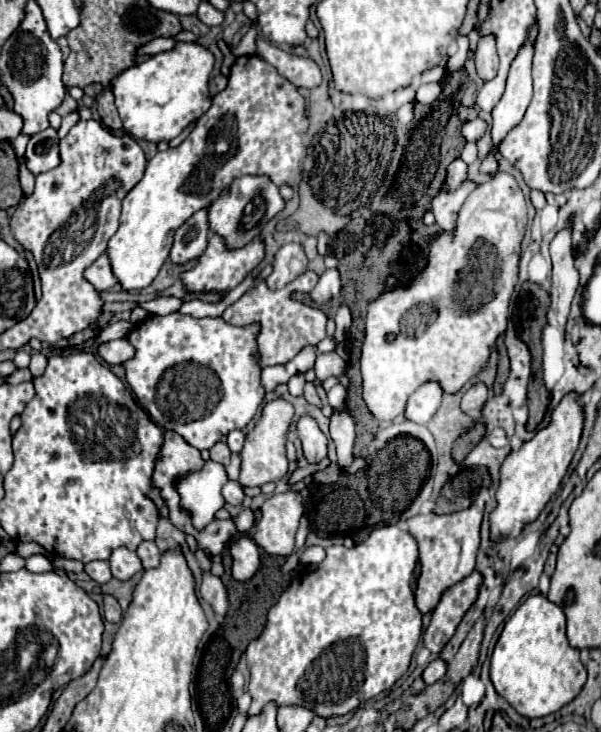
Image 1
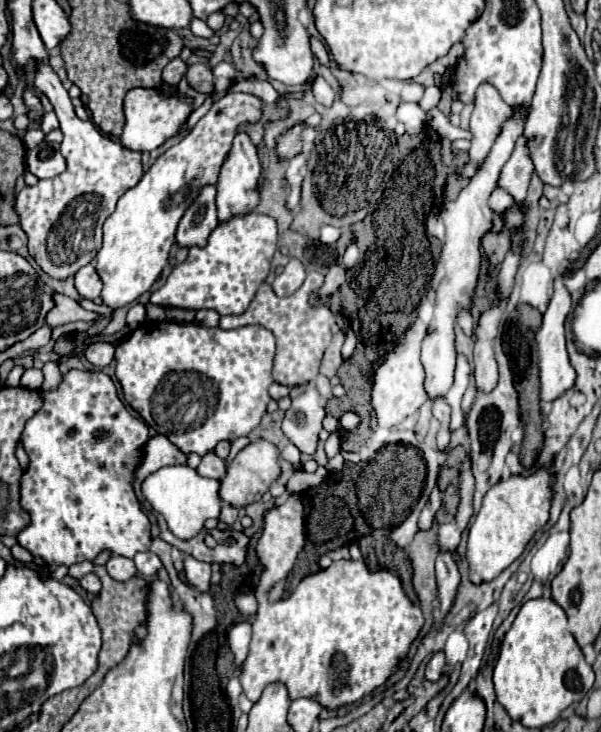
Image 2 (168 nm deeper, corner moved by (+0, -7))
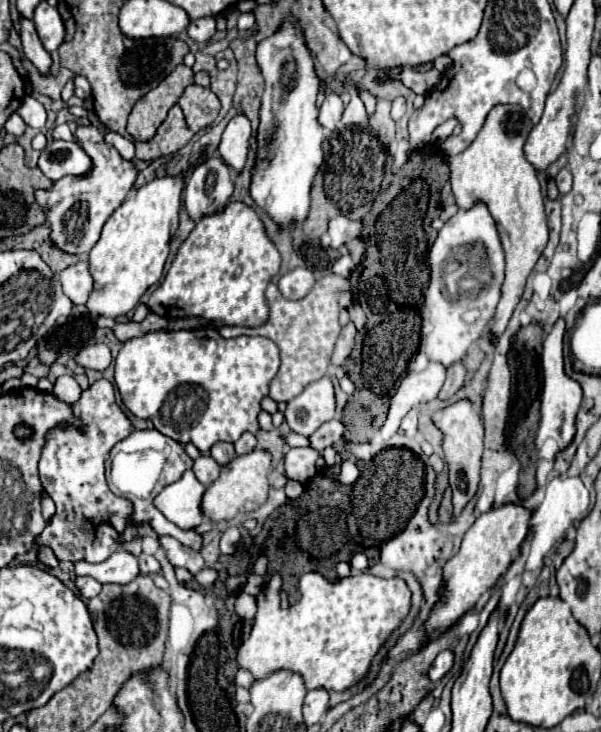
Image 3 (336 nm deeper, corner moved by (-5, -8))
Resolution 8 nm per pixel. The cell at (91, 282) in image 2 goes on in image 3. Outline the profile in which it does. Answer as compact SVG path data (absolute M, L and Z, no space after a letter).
M80 261L68 269L64 269L60 273L60 279L62 279L62 289L64 293L76 303L76 305L84 305L92 293L92 275L90 275L90 269L88 269L88 263L86 261Z

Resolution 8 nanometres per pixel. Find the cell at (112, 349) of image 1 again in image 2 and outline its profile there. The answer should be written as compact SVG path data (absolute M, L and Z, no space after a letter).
M93 342L85 350L85 358L93 366L103 368L103 366L107 366L115 358L115 348L113 348L113 344L107 344L107 342Z

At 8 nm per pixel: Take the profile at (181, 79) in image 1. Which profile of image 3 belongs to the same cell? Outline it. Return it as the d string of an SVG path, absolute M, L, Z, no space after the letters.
M106 139L106 141L108 141L110 145L114 145L124 159L134 159L136 147L134 147L134 141L132 141L132 139Z

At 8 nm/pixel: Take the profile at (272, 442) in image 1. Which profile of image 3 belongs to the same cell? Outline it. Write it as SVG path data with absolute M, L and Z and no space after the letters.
M252 451L252 453L236 457L234 461L230 461L228 465L222 467L220 477L204 493L204 499L202 499L202 511L204 511L204 515L210 521L232 521L238 513L248 513L248 511L258 509L268 499L268 491L270 491L268 477L270 477L270 473L272 473L272 455L268 451Z

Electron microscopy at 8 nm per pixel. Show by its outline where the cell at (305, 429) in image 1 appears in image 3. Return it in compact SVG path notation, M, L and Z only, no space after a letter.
M330 377L310 383L298 397L288 401L286 423L294 433L310 437L324 421L334 417L334 387Z

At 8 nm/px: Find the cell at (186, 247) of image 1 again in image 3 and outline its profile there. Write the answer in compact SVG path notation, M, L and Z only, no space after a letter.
M208 157L194 169L186 183L184 205L192 221L218 213L228 205L234 193L234 181L230 181L230 167L220 157Z

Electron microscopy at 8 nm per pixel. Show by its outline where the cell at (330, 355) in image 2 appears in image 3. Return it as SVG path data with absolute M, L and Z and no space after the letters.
M348 323L346 327L342 327L342 333L338 337L338 343L336 343L336 349L334 349L334 355L332 355L334 367L340 367L348 359L352 347L354 347L354 337L356 337L354 323Z

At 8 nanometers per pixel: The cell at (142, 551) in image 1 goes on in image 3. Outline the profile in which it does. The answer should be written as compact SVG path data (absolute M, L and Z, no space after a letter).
M140 555L138 557L138 563L140 563L140 573L142 575L154 575L154 573L160 573L160 563L156 557L152 555Z

